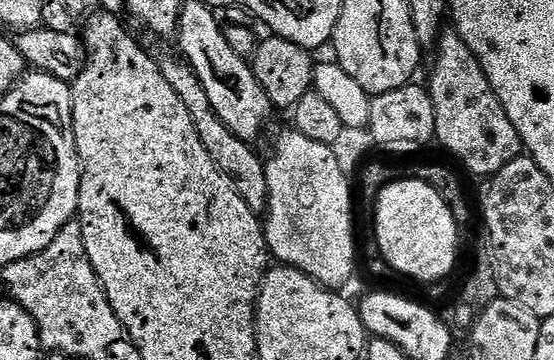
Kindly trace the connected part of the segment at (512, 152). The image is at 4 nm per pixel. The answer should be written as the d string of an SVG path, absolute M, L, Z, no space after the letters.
M443 30L438 36L436 54L428 90L436 113L437 142L442 142L443 149L451 151L472 174L492 176L504 169L508 161L523 154L520 133L516 133L516 125L508 121L508 113L504 113L500 97L496 97L480 61L476 61L476 53L468 49L457 31Z

